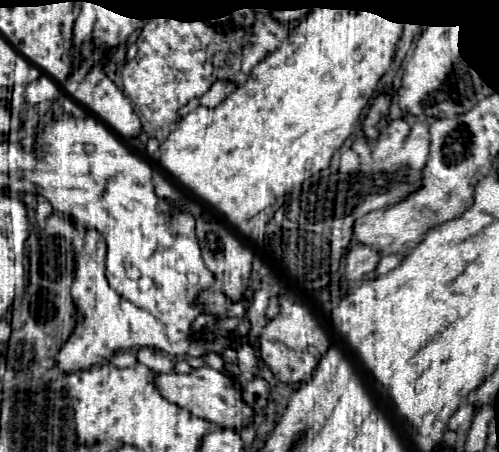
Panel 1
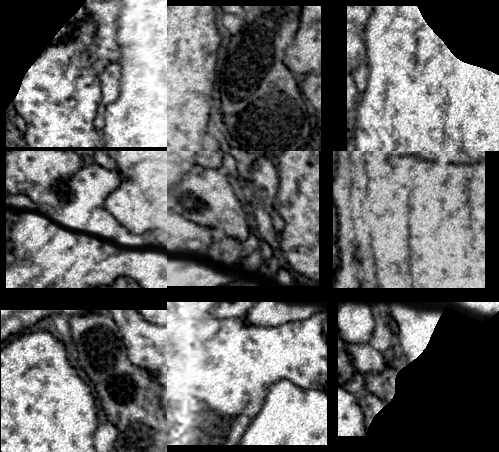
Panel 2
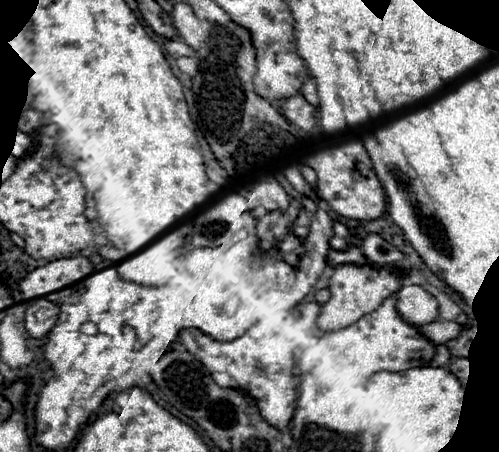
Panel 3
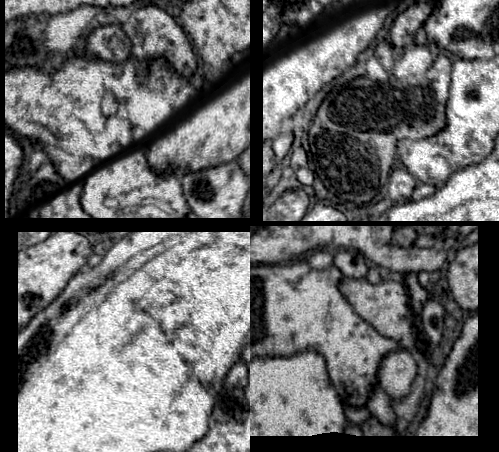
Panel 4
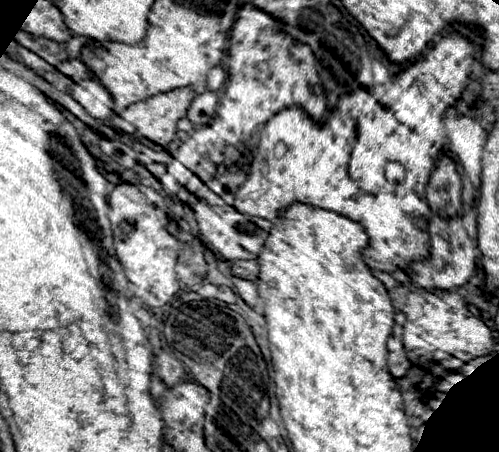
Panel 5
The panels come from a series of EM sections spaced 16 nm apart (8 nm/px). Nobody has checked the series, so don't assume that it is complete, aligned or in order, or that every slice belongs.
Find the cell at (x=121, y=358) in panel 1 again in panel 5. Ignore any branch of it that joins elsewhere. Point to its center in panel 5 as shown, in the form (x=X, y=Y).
(x=216, y=78)

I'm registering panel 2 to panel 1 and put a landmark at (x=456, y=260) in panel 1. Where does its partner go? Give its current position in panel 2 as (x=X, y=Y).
(x=402, y=38)

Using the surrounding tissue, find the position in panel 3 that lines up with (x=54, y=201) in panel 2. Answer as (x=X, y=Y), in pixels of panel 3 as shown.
(x=73, y=294)

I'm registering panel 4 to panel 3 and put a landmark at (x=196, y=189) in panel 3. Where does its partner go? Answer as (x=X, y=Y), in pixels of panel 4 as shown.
(x=274, y=110)

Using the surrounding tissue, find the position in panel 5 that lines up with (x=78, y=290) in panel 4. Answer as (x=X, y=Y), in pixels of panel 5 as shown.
(x=112, y=278)

